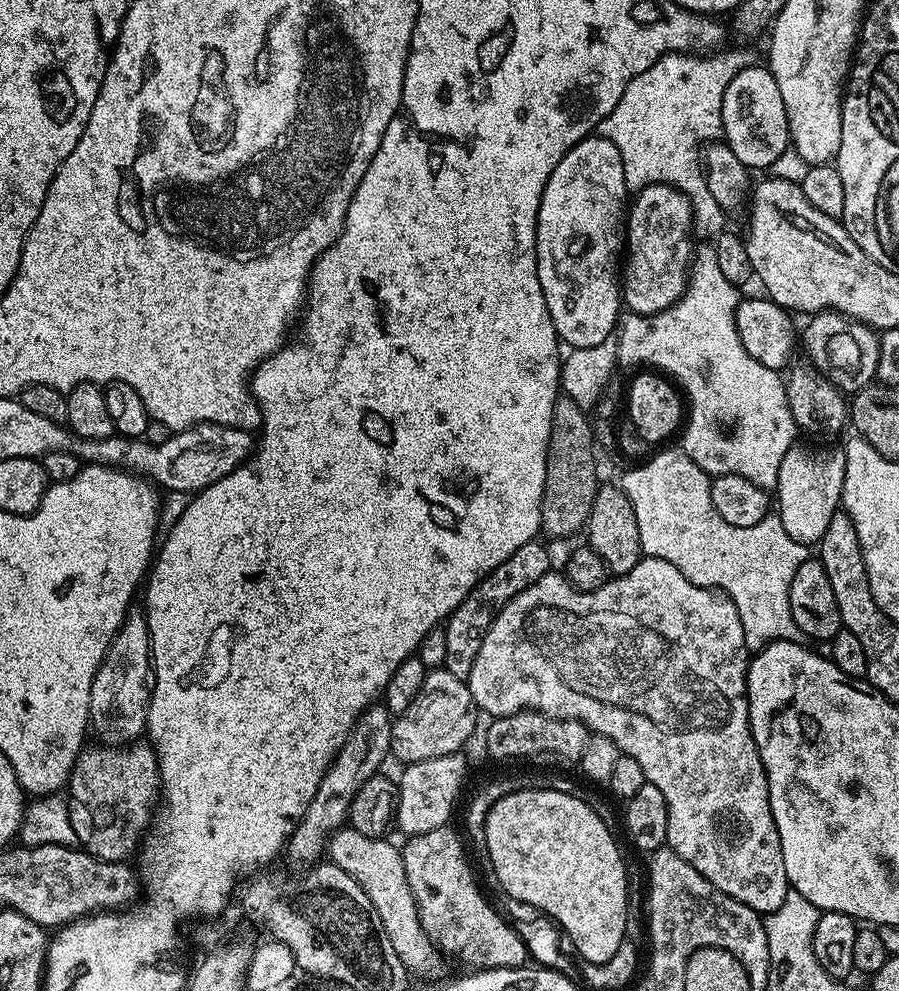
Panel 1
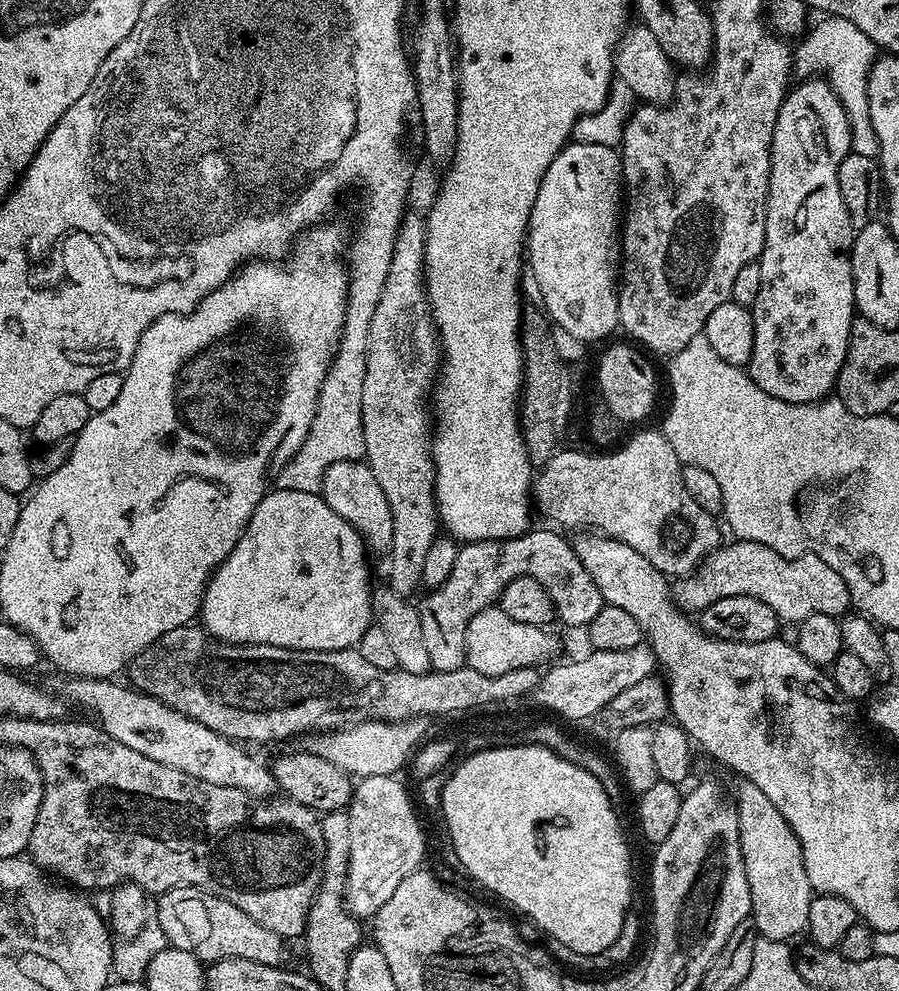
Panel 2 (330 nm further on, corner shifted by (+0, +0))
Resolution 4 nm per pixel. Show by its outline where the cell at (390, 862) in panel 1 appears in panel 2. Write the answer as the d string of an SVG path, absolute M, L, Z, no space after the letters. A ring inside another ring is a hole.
M64 676L61 681L58 695L73 709L81 708L82 711L89 712L84 714L91 717L102 731L110 734L110 738L122 742L122 746L130 746L130 750L138 750L138 754L146 754L146 758L154 758L154 762L162 762L162 766L170 766L170 770L182 770L182 774L190 774L190 778L202 778L202 782L214 782L214 786L234 786L246 794L261 798L273 795L276 779L272 777L267 763L263 764L258 757L243 752L240 749L243 747L237 741L210 730L210 726L202 726L202 722L166 706L158 698L146 696L127 683L115 684L117 681L112 678L99 680L85 676Z

